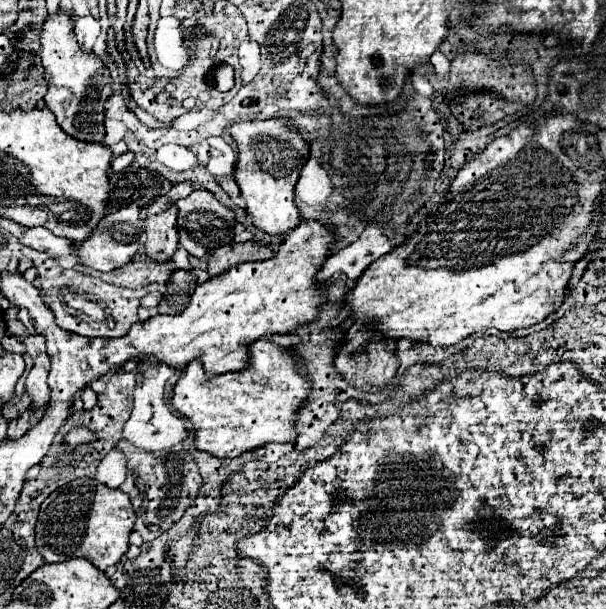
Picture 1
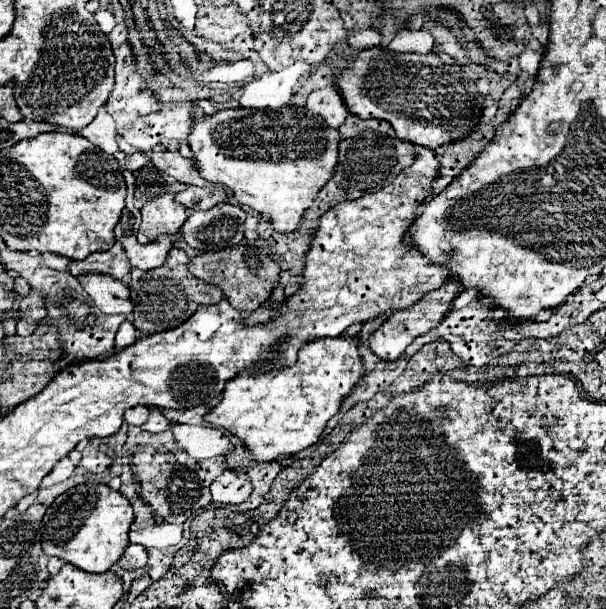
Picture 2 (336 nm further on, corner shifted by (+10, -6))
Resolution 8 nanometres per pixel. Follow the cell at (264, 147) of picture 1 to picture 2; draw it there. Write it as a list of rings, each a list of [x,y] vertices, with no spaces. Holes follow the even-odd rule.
[[[287,106],[285,110],[219,110],[211,116],[193,114],[193,130],[187,138],[193,152],[199,176],[207,182],[217,182],[227,186],[239,204],[253,208],[255,212],[269,216],[277,232],[293,232],[299,228],[303,214],[309,210],[319,190],[329,182],[337,166],[339,132],[307,108]]]

